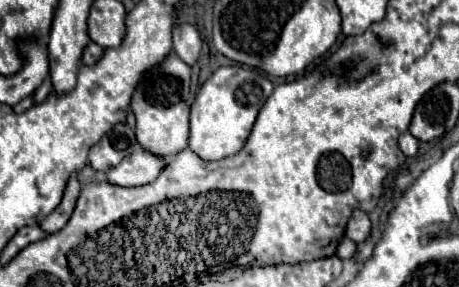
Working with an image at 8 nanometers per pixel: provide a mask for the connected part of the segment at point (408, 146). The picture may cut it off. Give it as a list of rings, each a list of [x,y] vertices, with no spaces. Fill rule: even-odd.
[[[405,132],[403,136],[399,136],[399,148],[403,150],[405,156],[415,156],[417,148],[419,148],[419,142],[409,132]]]

